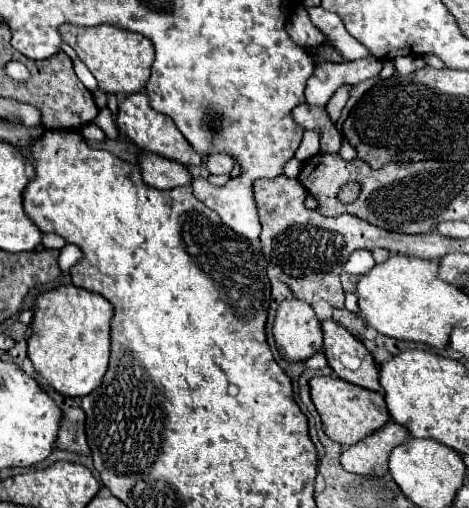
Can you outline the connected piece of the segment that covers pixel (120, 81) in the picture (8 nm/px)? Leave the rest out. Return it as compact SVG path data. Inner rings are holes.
M110 24L102 26L62 26L62 38L76 50L78 58L88 66L88 70L98 80L98 86L108 94L134 94L142 92L148 78L150 68L154 62L154 48L148 38L144 38L138 32L126 32L120 28L114 28Z

